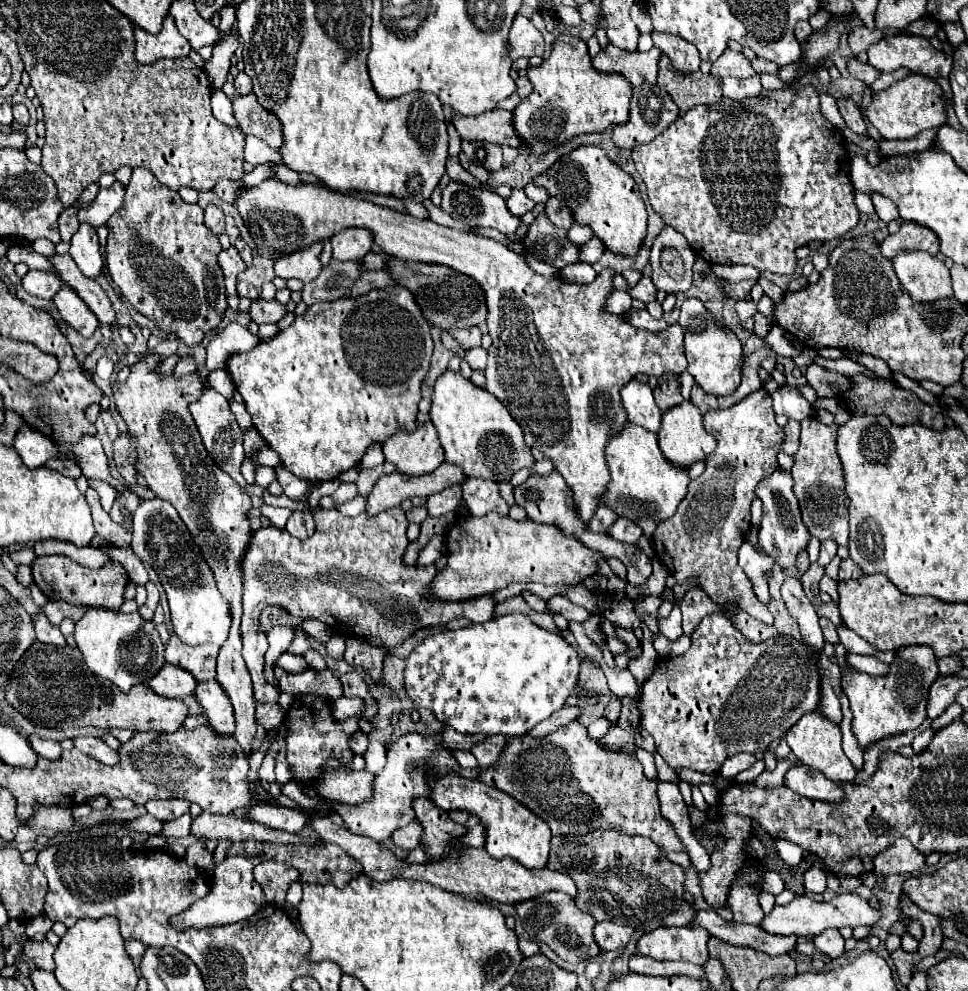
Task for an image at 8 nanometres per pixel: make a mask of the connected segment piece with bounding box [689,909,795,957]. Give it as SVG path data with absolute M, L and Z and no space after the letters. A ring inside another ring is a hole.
M713 909L697 911L695 917L693 917L693 921L689 925L691 927L703 927L703 929L709 931L711 937L717 937L721 941L727 941L731 945L753 947L757 951L769 953L771 957L795 951L795 937L769 935L769 933L763 933L763 929L757 927L757 925L727 923Z

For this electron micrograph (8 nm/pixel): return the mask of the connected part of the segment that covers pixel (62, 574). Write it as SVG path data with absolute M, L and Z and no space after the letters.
M47 555L47 557L37 557L33 563L33 581L37 587L47 595L47 599L63 599L71 605L85 605L85 607L103 607L117 611L123 603L123 591L127 585L127 573L121 565L107 565L99 571L85 569L77 563L73 563L65 555Z

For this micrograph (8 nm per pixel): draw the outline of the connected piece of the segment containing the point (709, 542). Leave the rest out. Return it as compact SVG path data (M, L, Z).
M765 389L751 393L729 409L709 411L703 425L717 439L717 449L707 457L705 473L689 483L687 497L679 503L675 517L657 525L653 533L656 556L679 585L691 577L709 597L715 597L715 603L737 603L751 617L773 625L773 615L767 605L757 601L751 579L737 565L737 549L751 527L749 507L755 489L775 471L777 445L785 433L775 423L771 397Z

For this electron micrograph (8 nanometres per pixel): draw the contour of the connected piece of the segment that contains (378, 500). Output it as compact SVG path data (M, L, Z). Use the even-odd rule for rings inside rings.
M443 463L435 471L421 477L403 477L397 471L391 475L383 475L367 495L365 513L377 515L389 507L401 505L405 499L429 497L433 493L443 491L445 487L463 483L463 479L465 479L463 469L451 463Z

